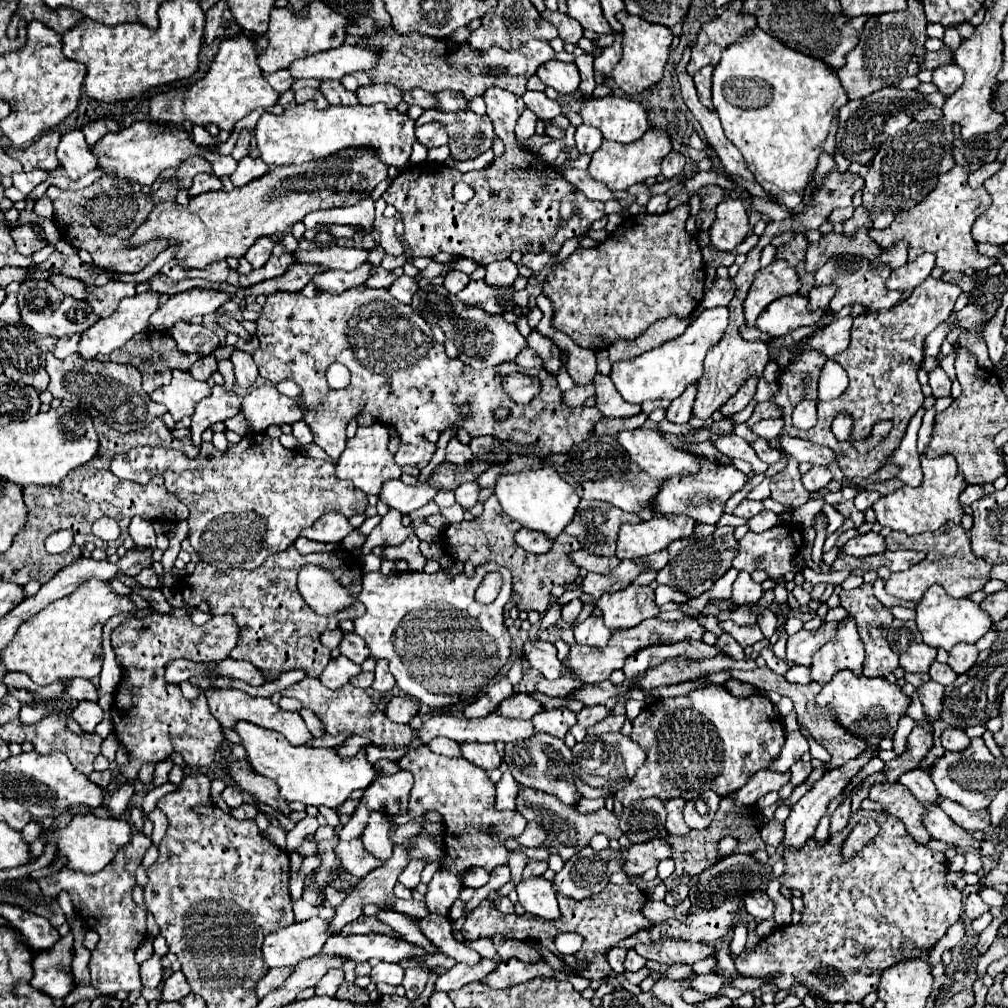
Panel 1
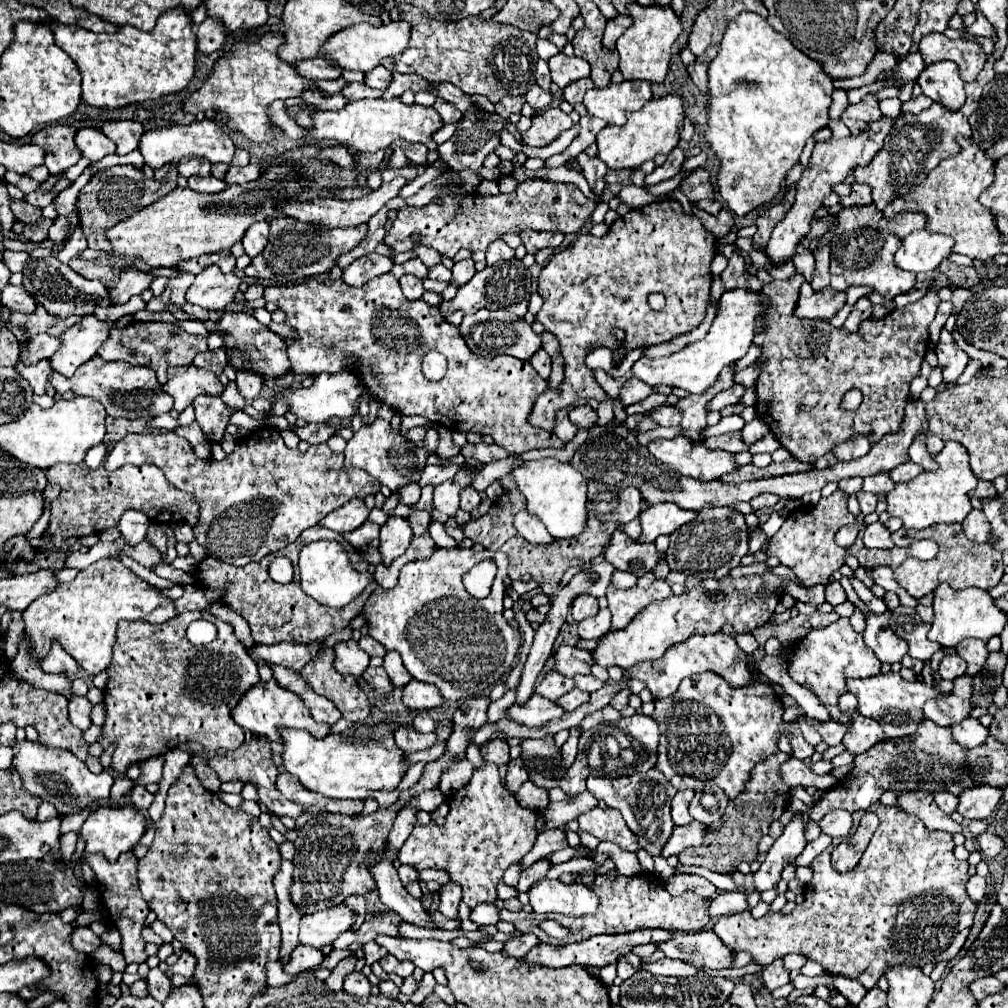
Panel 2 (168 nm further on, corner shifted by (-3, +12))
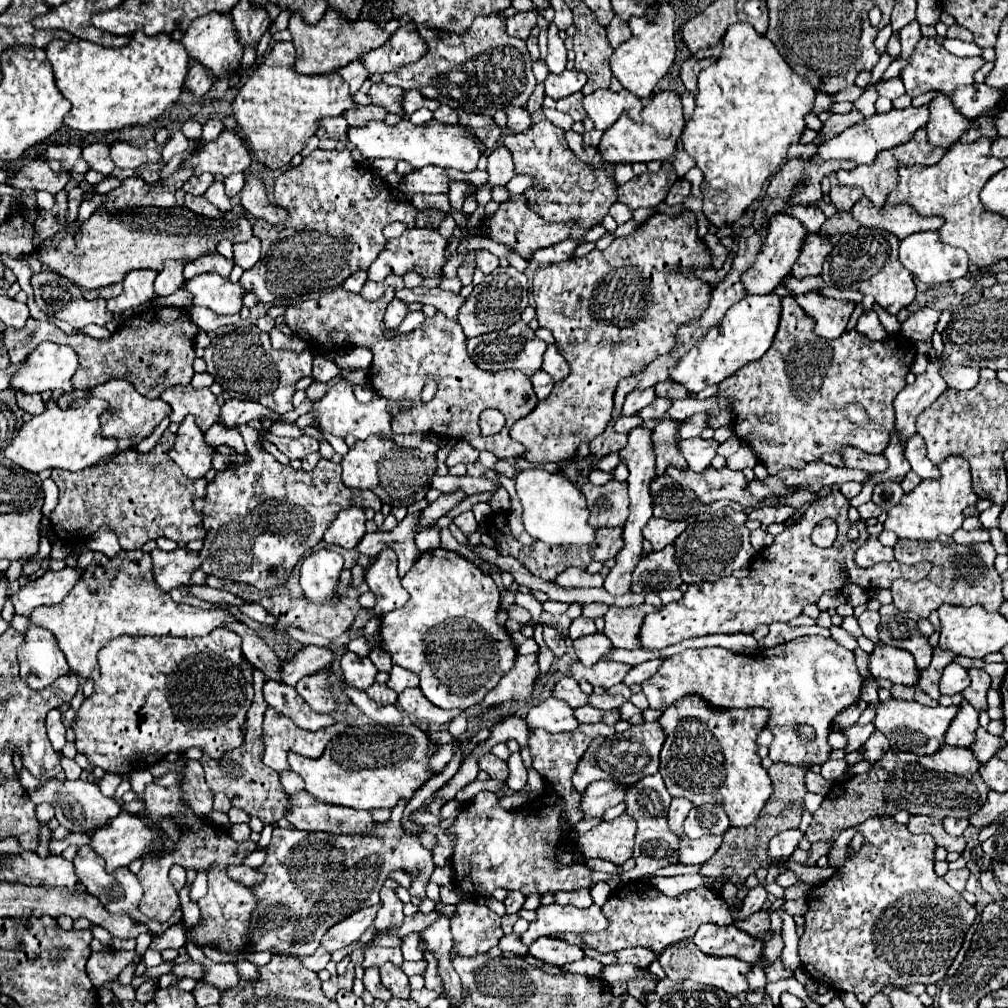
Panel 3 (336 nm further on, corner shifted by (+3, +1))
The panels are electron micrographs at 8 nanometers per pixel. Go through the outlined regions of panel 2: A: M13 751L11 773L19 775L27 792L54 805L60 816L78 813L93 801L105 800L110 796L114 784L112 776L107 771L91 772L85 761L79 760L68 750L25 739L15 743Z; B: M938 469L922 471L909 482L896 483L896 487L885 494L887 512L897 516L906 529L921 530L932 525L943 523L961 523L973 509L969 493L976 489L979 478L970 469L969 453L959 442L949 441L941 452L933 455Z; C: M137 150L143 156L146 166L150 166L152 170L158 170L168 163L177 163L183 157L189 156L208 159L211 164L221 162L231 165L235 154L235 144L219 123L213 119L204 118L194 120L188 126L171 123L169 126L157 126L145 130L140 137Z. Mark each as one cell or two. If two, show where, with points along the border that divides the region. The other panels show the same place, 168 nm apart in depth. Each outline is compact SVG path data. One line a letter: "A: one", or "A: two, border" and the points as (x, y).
A: one
B: one
C: one

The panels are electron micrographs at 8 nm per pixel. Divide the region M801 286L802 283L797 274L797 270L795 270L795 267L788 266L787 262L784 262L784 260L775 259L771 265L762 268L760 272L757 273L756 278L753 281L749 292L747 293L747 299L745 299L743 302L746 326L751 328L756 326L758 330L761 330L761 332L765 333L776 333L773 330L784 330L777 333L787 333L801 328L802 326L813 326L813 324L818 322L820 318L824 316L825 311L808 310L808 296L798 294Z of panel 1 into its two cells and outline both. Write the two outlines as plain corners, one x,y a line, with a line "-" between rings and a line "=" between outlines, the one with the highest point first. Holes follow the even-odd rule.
775,259
771,265
762,268
743,302
746,326
755,327
757,319
771,302
798,293
801,286
797,270
784,260
=
798,293
788,294
777,299
776,301
771,302
771,304
767,306
766,310
764,310
764,313
762,313
757,319
756,328
765,333
776,333
773,330
784,330
777,333
787,333
801,328
802,326
813,326
813,324
818,322
820,318
824,316
824,313
825,311
823,310
808,310
808,296

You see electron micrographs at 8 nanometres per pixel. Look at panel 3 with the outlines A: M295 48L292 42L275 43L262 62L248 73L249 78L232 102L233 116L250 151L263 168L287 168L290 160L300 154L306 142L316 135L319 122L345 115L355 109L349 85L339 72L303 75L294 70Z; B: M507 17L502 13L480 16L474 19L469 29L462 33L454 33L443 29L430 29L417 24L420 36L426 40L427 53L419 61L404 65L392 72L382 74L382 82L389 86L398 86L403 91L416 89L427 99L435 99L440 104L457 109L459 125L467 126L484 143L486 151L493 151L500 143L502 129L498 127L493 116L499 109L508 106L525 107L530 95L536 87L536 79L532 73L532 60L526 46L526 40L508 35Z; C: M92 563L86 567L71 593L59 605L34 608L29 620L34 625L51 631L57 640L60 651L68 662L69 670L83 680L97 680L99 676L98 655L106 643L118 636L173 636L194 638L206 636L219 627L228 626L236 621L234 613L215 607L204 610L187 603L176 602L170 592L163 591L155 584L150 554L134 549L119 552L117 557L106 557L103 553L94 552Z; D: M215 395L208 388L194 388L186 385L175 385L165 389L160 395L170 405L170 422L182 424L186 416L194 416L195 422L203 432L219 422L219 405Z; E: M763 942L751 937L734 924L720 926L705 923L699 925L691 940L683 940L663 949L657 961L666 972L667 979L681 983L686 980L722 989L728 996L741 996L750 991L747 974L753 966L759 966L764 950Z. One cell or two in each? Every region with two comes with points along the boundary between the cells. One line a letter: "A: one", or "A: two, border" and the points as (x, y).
A: one
B: two, border (457, 109), (461, 108), (467, 112), (481, 113), (492, 117)
C: one
D: one
E: two, border (691, 939), (706, 954), (735, 956), (738, 959), (747, 961), (752, 966)

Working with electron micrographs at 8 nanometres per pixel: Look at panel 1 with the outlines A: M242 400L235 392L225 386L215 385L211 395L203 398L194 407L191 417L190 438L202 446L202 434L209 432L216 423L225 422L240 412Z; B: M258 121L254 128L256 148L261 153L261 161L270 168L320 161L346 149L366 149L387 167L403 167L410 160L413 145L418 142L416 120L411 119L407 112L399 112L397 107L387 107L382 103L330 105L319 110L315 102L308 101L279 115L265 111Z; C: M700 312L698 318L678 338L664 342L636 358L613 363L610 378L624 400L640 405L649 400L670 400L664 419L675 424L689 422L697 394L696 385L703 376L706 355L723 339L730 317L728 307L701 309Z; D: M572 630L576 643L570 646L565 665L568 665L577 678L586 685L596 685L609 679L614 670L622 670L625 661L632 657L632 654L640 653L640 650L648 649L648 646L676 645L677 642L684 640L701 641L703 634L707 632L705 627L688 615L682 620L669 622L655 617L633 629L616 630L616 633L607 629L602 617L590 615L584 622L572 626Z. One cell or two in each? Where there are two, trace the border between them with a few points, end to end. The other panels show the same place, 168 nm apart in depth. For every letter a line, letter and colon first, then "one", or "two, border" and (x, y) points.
A: one
B: one
C: two, border (695, 385), (690, 385), (683, 393), (671, 401)
D: two, border (611, 632), (608, 642), (602, 647), (575, 643)

